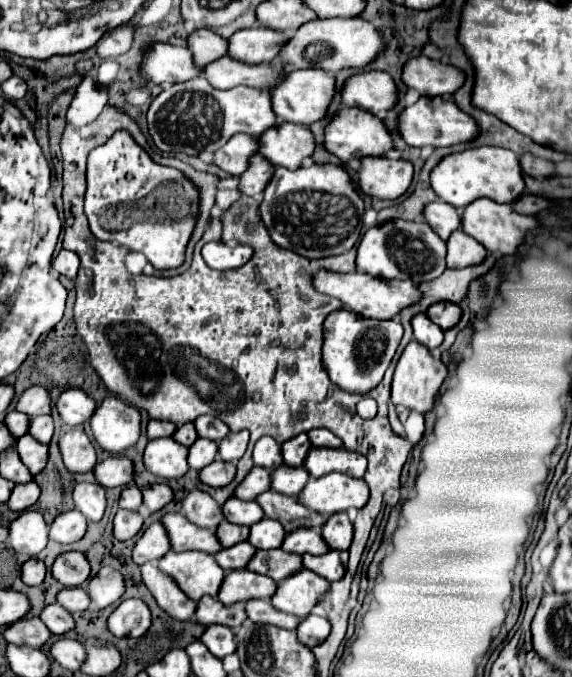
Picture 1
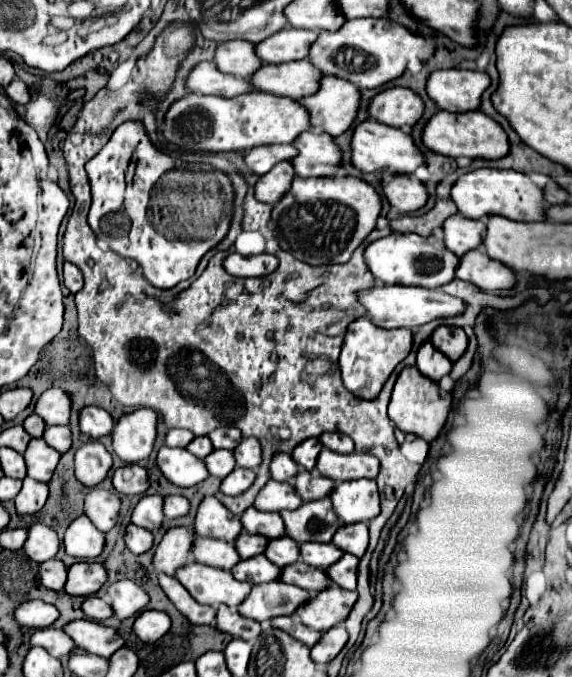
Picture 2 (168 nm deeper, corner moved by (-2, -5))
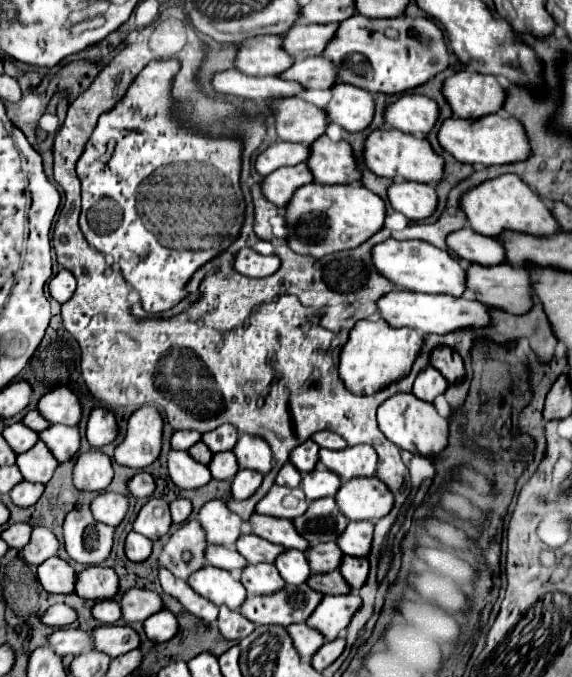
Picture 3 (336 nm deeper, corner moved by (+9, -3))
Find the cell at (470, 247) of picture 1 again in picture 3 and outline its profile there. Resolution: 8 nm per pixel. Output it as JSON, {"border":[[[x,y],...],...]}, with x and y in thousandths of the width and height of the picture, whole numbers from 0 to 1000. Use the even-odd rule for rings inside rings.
{"border":[[[818,388],[815,394],[815,428],[808,439],[818,445],[843,445],[857,453],[874,453],[888,462],[920,462],[930,453],[930,424],[920,409],[916,394],[899,394],[892,388],[874,391],[839,391],[839,388]]]}

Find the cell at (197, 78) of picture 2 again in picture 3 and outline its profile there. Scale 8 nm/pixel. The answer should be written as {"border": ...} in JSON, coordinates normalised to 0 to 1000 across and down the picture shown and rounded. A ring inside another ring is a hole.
{"border":[[[413,102],[378,105],[367,123],[378,137],[458,149],[469,149],[476,143],[507,143],[528,134],[521,123],[497,120],[490,114],[434,114]]]}

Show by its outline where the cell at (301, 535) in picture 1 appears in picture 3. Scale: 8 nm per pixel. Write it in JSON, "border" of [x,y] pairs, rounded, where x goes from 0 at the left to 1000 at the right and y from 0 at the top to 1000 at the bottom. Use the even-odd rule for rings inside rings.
{"border":[[[580,799],[563,802],[563,805],[545,805],[531,814],[531,820],[538,823],[538,835],[545,846],[577,846],[591,840],[594,826],[598,826],[598,814]]]}

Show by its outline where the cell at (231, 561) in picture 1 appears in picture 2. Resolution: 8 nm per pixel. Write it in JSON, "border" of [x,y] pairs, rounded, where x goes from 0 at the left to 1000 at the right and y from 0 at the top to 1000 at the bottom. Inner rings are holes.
{"border":[[[449,820],[446,826],[428,826],[428,829],[414,832],[404,840],[404,846],[411,849],[411,855],[432,858],[439,864],[474,861],[474,858],[488,858],[491,855],[491,840],[481,838],[463,820]]]}

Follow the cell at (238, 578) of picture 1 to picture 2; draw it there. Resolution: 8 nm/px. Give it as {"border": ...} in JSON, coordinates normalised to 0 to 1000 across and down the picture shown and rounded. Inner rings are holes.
{"border":[[[460,861],[439,870],[439,879],[418,894],[425,911],[467,920],[488,908],[512,908],[526,894],[544,888],[544,876],[502,861]]]}

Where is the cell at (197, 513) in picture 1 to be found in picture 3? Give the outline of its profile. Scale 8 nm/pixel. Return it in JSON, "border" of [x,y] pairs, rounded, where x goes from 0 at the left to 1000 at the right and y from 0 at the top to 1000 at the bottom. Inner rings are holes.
{"border":[[[371,737],[346,755],[346,770],[360,787],[360,799],[371,805],[409,808],[420,790],[423,767],[406,758],[392,740]]]}

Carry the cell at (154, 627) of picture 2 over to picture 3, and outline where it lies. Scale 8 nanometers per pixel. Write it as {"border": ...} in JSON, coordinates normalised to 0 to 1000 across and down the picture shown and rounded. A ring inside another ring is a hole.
{"border":[[[283,900],[280,905],[269,905],[269,911],[259,911],[259,917],[252,917],[255,941],[262,947],[276,947],[276,950],[304,941],[308,929],[311,929],[308,911],[294,900]]]}

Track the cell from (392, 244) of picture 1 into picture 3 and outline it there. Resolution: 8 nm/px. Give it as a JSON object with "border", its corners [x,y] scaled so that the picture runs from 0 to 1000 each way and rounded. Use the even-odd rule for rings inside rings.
{"border":[[[675,353],[650,365],[650,386],[668,409],[703,427],[738,433],[783,433],[797,439],[811,433],[811,388],[787,380],[783,371],[766,368],[745,356]]]}

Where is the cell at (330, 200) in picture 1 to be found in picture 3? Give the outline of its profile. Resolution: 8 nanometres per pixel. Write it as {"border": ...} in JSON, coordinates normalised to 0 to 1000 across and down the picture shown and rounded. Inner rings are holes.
{"border":[[[538,270],[528,273],[528,279],[517,279],[503,303],[497,306],[497,321],[500,321],[500,335],[503,335],[503,350],[500,359],[503,365],[521,374],[521,377],[542,377],[549,383],[580,377],[598,368],[615,368],[636,359],[643,350],[650,350],[671,329],[671,297],[640,279],[636,273],[559,273],[559,270]]]}

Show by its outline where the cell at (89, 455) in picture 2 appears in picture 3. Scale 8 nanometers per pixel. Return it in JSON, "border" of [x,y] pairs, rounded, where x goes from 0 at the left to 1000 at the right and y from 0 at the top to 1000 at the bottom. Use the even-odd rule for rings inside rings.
{"border":[[[171,663],[136,672],[129,684],[129,716],[143,725],[182,725],[196,710],[192,675]]]}

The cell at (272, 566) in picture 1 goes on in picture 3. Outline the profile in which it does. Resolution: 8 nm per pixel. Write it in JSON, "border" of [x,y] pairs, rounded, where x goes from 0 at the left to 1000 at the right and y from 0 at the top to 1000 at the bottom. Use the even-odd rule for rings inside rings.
{"border":[[[591,843],[580,846],[556,846],[538,852],[538,867],[552,870],[556,876],[577,876],[577,879],[598,879],[598,876],[612,876],[608,861],[598,855],[598,849]]]}

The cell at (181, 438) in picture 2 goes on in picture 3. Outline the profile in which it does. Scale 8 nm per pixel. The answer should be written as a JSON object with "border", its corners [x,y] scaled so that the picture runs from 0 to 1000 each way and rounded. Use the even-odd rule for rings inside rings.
{"border":[[[304,637],[297,645],[301,663],[332,663],[343,651],[350,651],[350,640],[343,637]]]}

